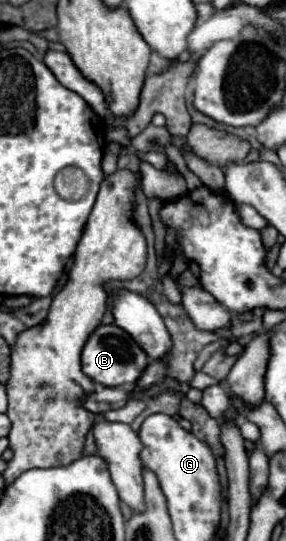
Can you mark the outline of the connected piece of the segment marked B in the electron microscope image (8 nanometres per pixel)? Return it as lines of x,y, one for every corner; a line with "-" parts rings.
100,325
88,337
82,351
82,371
96,383
116,387
122,383
136,383
148,365
148,355
134,343
134,339
114,325

